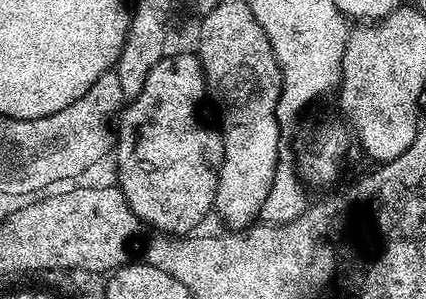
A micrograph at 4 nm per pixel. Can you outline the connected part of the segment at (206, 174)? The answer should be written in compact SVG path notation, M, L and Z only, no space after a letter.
M169 53L159 61L159 65L155 65L155 69L151 69L143 89L136 98L128 100L119 112L119 122L115 127L115 183L121 188L127 205L131 205L135 217L144 226L146 223L147 226L154 227L154 232L186 236L196 232L200 228L197 226L214 210L217 174L221 172L223 161L223 141L220 130L212 126L209 128L197 112L197 106L203 101L206 102L206 99L205 74L200 58L193 53Z

